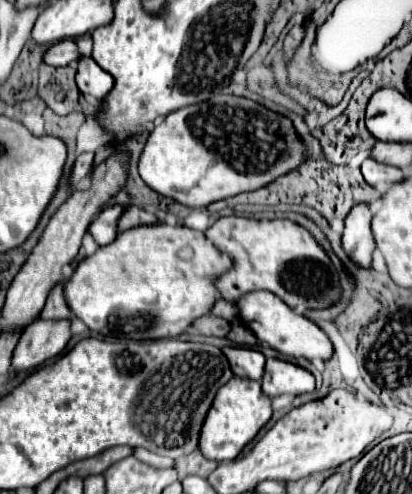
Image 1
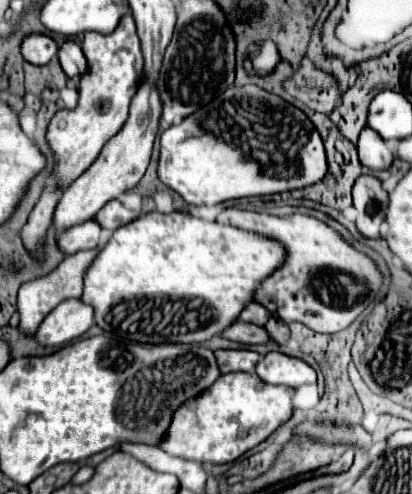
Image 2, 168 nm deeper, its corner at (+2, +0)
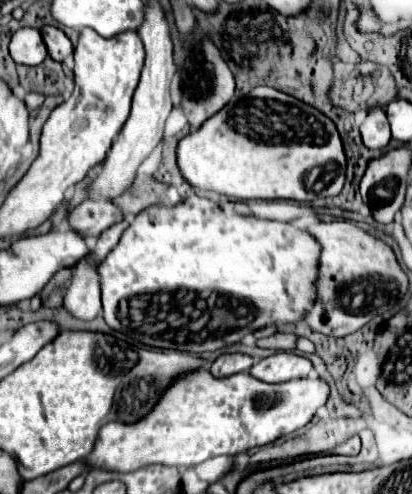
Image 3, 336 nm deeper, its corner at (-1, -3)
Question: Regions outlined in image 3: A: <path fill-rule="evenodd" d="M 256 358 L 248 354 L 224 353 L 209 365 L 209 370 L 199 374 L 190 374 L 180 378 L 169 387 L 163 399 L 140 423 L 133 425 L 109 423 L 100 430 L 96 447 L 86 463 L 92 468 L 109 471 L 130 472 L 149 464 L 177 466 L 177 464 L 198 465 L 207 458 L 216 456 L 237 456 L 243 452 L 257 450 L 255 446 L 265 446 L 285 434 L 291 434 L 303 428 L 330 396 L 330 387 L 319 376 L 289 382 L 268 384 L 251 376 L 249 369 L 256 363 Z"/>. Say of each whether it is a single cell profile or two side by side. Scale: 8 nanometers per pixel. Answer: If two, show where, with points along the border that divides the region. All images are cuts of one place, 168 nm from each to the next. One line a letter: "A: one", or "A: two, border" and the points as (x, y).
A: two, border (209, 369), (216, 377), (224, 377), (241, 371), (247, 372)

